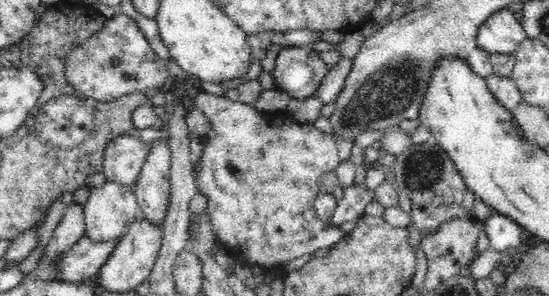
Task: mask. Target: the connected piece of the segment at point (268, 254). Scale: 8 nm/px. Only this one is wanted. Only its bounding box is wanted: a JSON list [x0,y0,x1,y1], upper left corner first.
[195,91,343,266]

